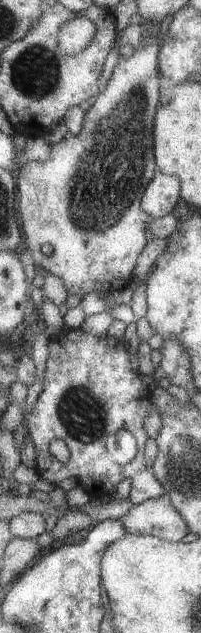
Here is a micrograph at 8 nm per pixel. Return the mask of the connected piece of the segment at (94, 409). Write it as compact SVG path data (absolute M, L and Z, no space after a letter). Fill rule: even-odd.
M67 331L52 337L48 342L45 390L36 399L29 414L29 432L37 446L37 468L43 480L55 485L67 478L76 478L93 496L113 495L117 484L131 480L128 496L133 505L161 498L166 490L155 476L154 466L146 466L144 458L147 434L143 422L153 403L154 392L143 386L141 374L131 368L129 352L123 339L111 334L93 336L85 332ZM119 430L128 430L141 446L141 458L121 465L111 457L107 438ZM51 440L63 440L70 451L70 459L63 463L49 452Z

